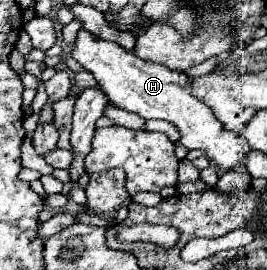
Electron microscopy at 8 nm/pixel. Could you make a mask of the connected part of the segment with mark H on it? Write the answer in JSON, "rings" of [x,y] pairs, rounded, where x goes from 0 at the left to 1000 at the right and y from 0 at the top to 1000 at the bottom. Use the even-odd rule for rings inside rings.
{"rings":[[[318,107],[296,115],[273,167],[273,211],[326,263],[348,270],[356,300],[401,344],[408,374],[446,404],[498,411],[536,441],[618,441],[648,456],[678,493],[678,530],[700,552],[753,552],[768,581],[835,633],[895,626],[918,574],[940,559],[925,522],[873,485],[843,485],[798,404],[783,404],[753,367],[715,352],[715,285],[685,267],[640,263],[610,241],[521,219],[498,189],[468,189],[423,152],[348,137]]]}

